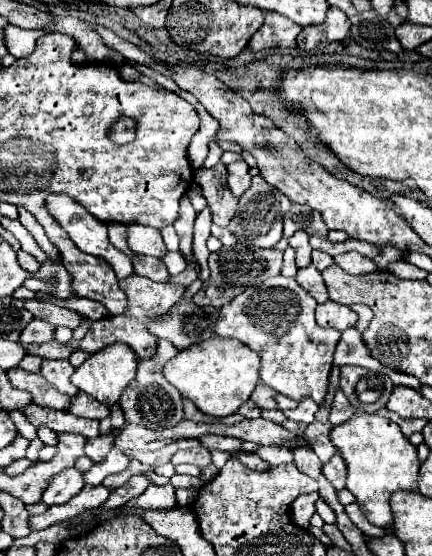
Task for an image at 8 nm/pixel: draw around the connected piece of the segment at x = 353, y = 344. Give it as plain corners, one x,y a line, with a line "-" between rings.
356,328
342,332
342,338
340,338
340,342
336,346
336,354
334,354
334,364
336,366
358,364
372,372
382,370
382,364
370,356
370,352
366,350
366,346
362,342
362,334

